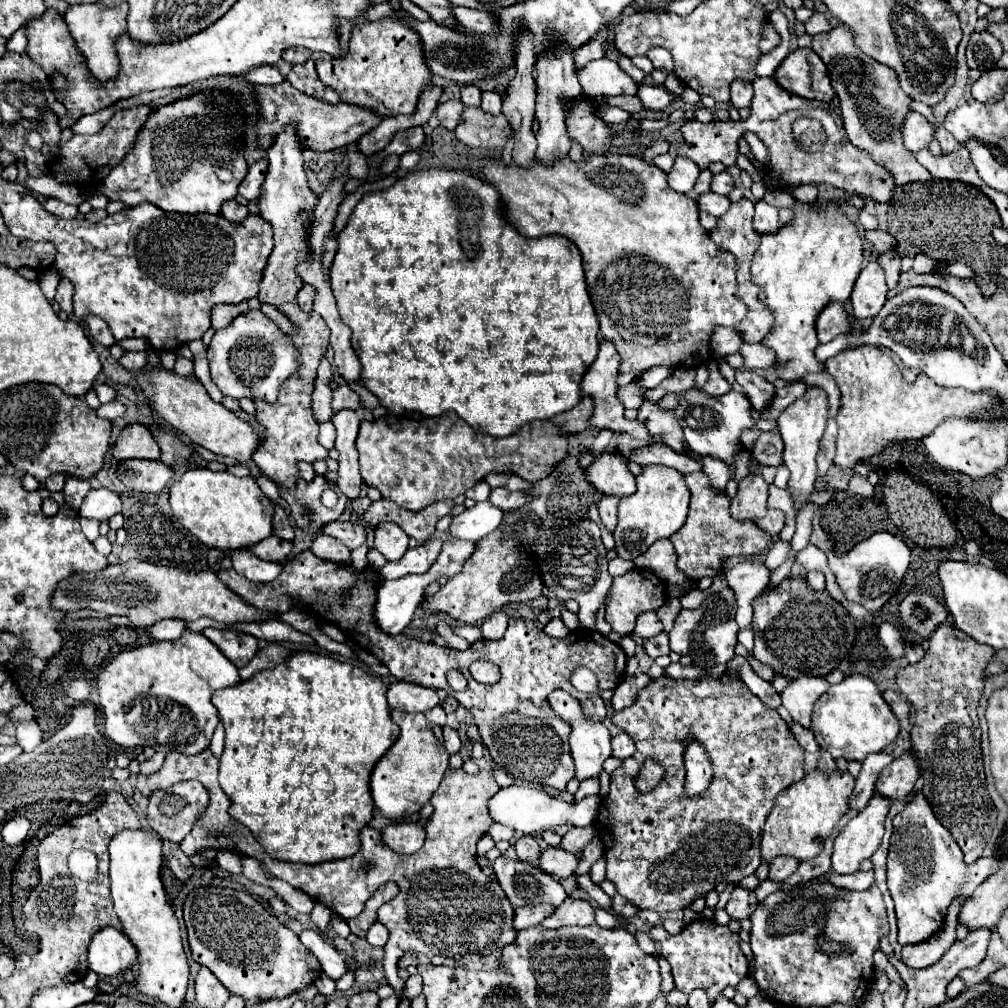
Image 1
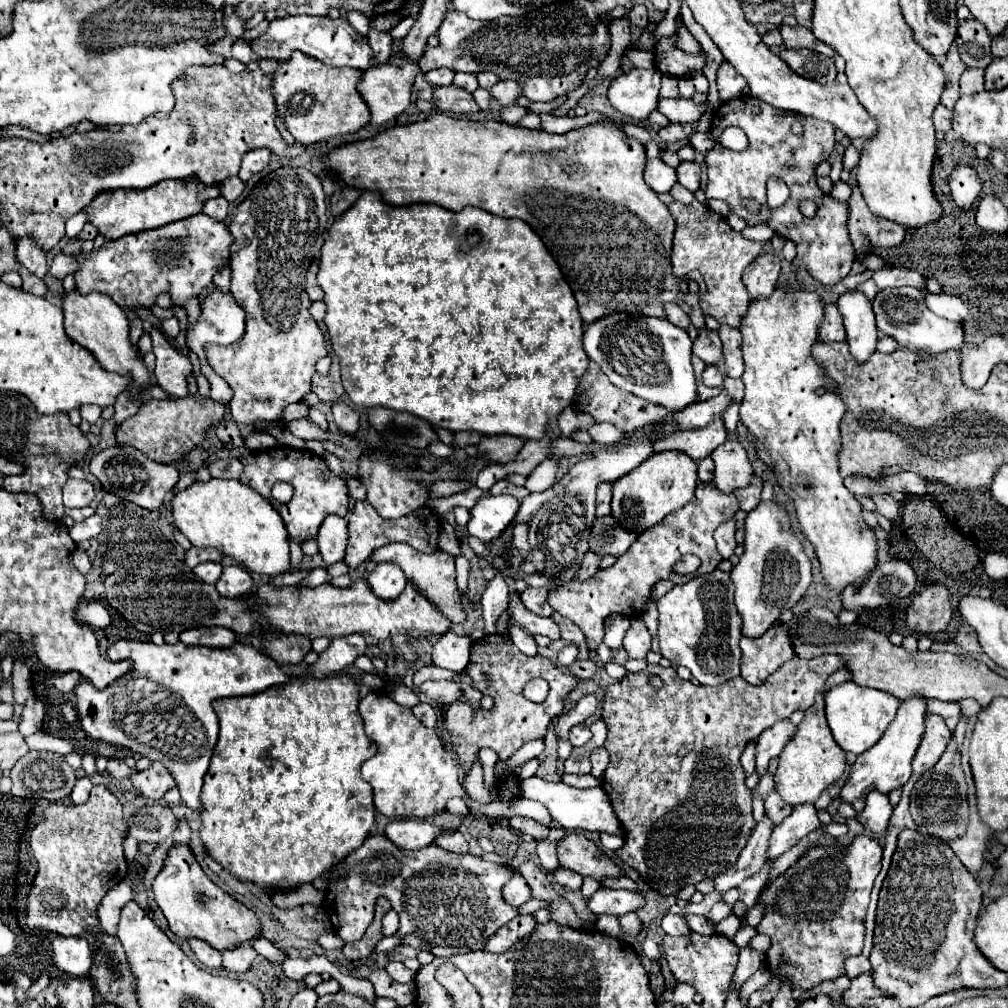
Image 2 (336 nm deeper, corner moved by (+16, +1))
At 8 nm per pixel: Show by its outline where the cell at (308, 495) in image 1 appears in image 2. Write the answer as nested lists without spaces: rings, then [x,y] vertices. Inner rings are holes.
[[[280,445],[274,449],[264,449],[264,451],[254,451],[250,455],[244,455],[242,463],[244,463],[244,473],[240,477],[240,483],[252,487],[264,499],[270,501],[270,505],[280,513],[290,539],[296,543],[302,543],[306,539],[314,539],[318,533],[318,527],[326,515],[336,513],[336,515],[344,517],[348,513],[346,481],[342,477],[334,475],[328,469],[328,465],[324,463],[324,459],[314,453]],[[278,481],[286,481],[294,487],[294,497],[288,503],[278,503],[270,495],[272,485]]]

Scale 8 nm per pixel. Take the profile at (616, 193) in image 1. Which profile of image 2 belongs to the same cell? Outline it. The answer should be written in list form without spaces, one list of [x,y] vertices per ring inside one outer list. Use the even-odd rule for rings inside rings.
[[[436,113],[436,115],[428,117],[426,121],[404,125],[404,127],[392,127],[372,139],[342,145],[326,157],[326,165],[330,169],[334,169],[344,179],[346,185],[352,185],[358,189],[362,187],[362,189],[370,189],[370,191],[378,189],[382,193],[382,199],[392,205],[430,203],[430,205],[440,205],[448,211],[456,211],[456,213],[462,211],[464,207],[472,205],[472,207],[480,207],[480,209],[484,209],[492,215],[504,217],[504,219],[526,221],[540,235],[540,239],[544,241],[544,245],[548,247],[548,251],[552,253],[556,263],[560,265],[560,271],[578,301],[578,309],[584,319],[584,325],[594,323],[596,319],[602,319],[604,315],[610,315],[616,311],[628,311],[628,313],[640,313],[640,315],[652,315],[658,319],[666,319],[664,305],[676,301],[676,295],[680,293],[680,283],[684,281],[672,273],[672,265],[670,265],[672,235],[676,231],[676,221],[672,219],[672,213],[668,211],[668,207],[658,199],[658,195],[642,179],[642,171],[646,165],[644,145],[636,139],[628,139],[622,135],[624,133],[620,129],[616,129],[614,125],[608,125],[608,123],[596,123],[596,125],[568,131],[564,135],[554,135],[554,133],[546,133],[544,129],[534,131],[534,129],[526,129],[526,127],[518,127],[518,125],[510,125],[510,123],[502,123],[502,121],[472,121],[472,119],[456,119],[456,117],[448,117],[444,113]]]

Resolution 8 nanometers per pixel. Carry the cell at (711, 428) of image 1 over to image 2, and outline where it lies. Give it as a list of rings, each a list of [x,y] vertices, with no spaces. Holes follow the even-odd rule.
[[[612,313],[588,325],[586,331],[584,351],[616,387],[652,403],[660,403],[672,413],[682,411],[696,401],[696,377],[690,363],[692,341],[684,329],[666,319]],[[632,317],[636,317],[636,321],[632,321]]]

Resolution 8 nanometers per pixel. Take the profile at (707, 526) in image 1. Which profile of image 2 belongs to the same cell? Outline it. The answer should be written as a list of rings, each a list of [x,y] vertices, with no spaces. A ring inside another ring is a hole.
[[[698,483],[694,499],[680,511],[662,519],[656,527],[638,535],[638,539],[628,547],[624,555],[610,569],[600,569],[588,581],[572,581],[550,591],[548,603],[554,611],[574,621],[586,635],[588,647],[598,647],[602,641],[602,621],[612,613],[622,613],[628,617],[638,617],[644,611],[644,605],[650,601],[650,591],[660,579],[670,579],[674,583],[686,583],[690,575],[674,573],[674,565],[684,555],[696,555],[702,561],[702,575],[710,573],[722,561],[716,551],[716,541],[712,537],[714,529],[732,519],[738,511],[738,501],[734,495],[720,493],[712,483]]]

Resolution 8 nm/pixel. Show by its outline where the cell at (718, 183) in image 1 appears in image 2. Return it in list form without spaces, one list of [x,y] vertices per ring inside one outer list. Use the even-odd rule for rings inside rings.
[[[682,161],[678,165],[676,173],[678,173],[678,183],[682,183],[686,189],[690,189],[690,191],[700,189],[700,167],[698,167],[698,163]]]

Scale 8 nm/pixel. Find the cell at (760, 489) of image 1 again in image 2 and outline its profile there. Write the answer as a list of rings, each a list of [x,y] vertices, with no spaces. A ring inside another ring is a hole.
[[[740,441],[722,443],[710,457],[716,463],[714,485],[722,493],[734,493],[736,489],[748,487],[754,471],[748,461],[746,449]]]

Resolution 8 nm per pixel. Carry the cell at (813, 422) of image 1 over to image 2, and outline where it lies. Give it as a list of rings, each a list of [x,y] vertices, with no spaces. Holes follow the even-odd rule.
[[[770,499],[770,501],[762,501],[752,513],[748,513],[744,521],[744,553],[740,557],[740,563],[730,571],[730,579],[736,587],[736,607],[738,607],[738,613],[742,615],[742,635],[748,635],[748,637],[764,635],[766,629],[772,623],[776,623],[776,619],[784,609],[794,607],[796,601],[806,593],[808,585],[812,583],[810,569],[812,569],[810,559],[806,557],[800,539],[792,531],[790,515],[782,505]]]

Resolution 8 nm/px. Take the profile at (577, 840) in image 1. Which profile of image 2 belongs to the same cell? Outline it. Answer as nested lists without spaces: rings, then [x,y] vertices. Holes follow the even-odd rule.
[[[551,827],[548,836],[538,841],[536,853],[540,858],[541,865],[548,873],[556,873],[556,869],[560,867],[558,863],[556,845],[565,835],[562,827]]]

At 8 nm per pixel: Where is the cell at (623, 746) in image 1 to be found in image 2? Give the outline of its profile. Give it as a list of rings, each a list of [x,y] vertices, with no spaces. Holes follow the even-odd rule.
[[[600,747],[600,749],[596,749],[592,755],[590,755],[590,761],[592,761],[592,775],[594,777],[602,777],[602,773],[604,773],[604,769],[608,767],[608,751],[604,749],[604,747]]]

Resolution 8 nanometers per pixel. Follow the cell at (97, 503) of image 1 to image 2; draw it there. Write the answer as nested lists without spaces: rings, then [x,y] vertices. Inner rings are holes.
[[[68,479],[64,485],[64,507],[88,507],[94,499],[96,491],[90,481]]]

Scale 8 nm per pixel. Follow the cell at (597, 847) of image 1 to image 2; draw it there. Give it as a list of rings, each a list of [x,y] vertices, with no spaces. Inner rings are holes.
[[[392,821],[386,825],[386,837],[402,847],[402,849],[420,849],[426,847],[430,843],[434,843],[434,839],[442,837],[442,835],[450,835],[453,830],[444,830],[436,825],[430,825],[426,821]]]

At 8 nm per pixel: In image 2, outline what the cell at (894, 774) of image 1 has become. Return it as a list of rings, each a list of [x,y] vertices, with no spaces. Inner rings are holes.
[[[928,715],[926,717],[926,731],[924,731],[920,747],[918,747],[918,751],[912,759],[912,773],[914,775],[920,775],[920,773],[934,767],[934,763],[944,753],[950,735],[952,733],[948,731],[946,723],[938,715]]]

